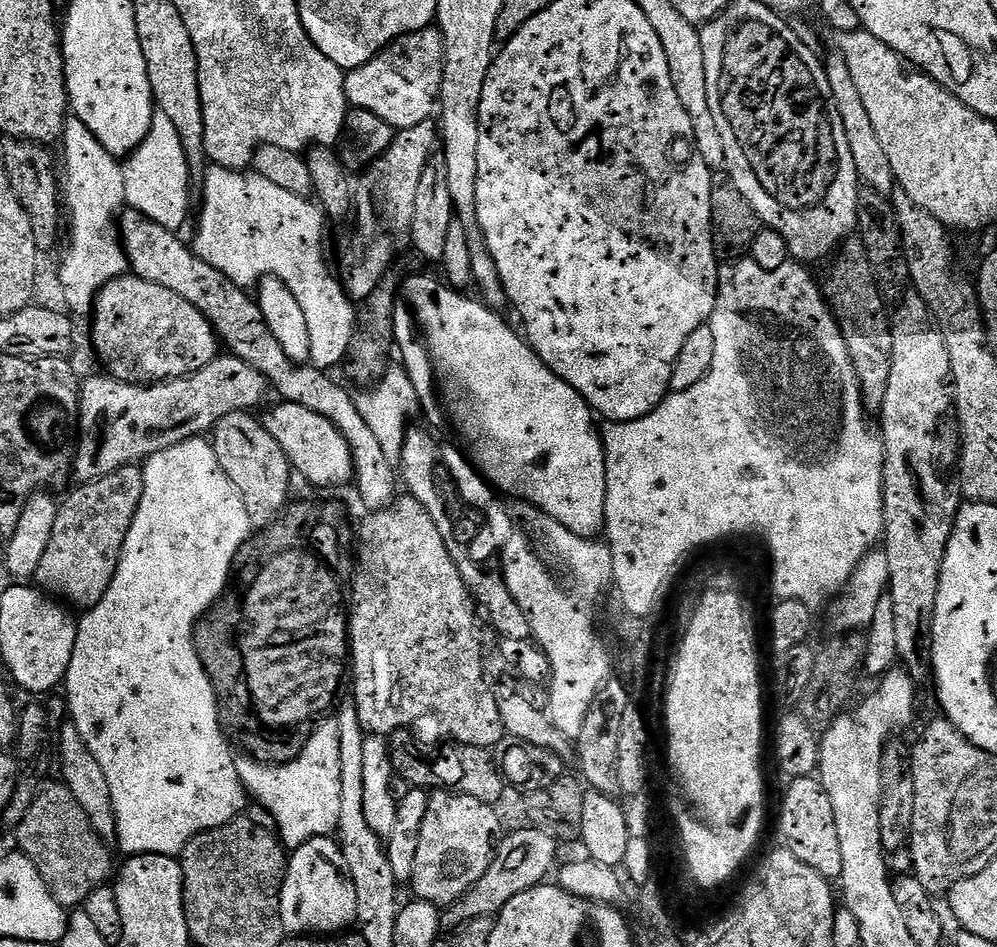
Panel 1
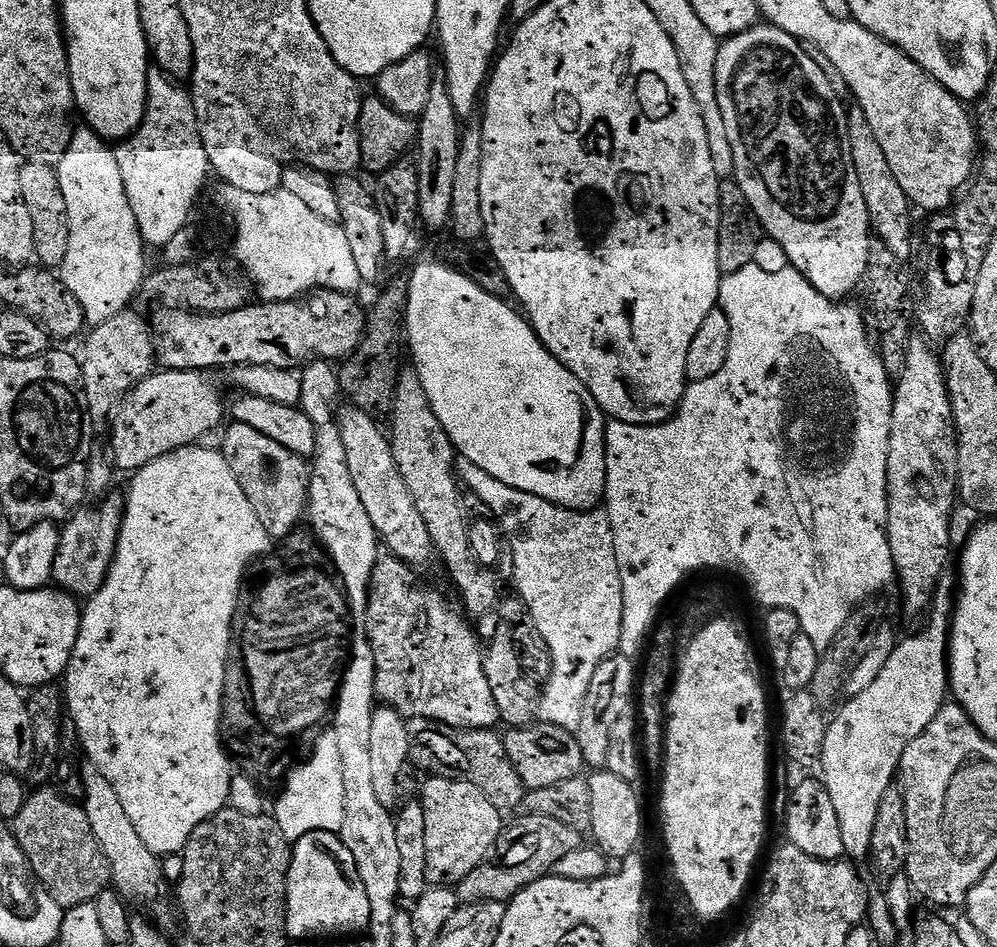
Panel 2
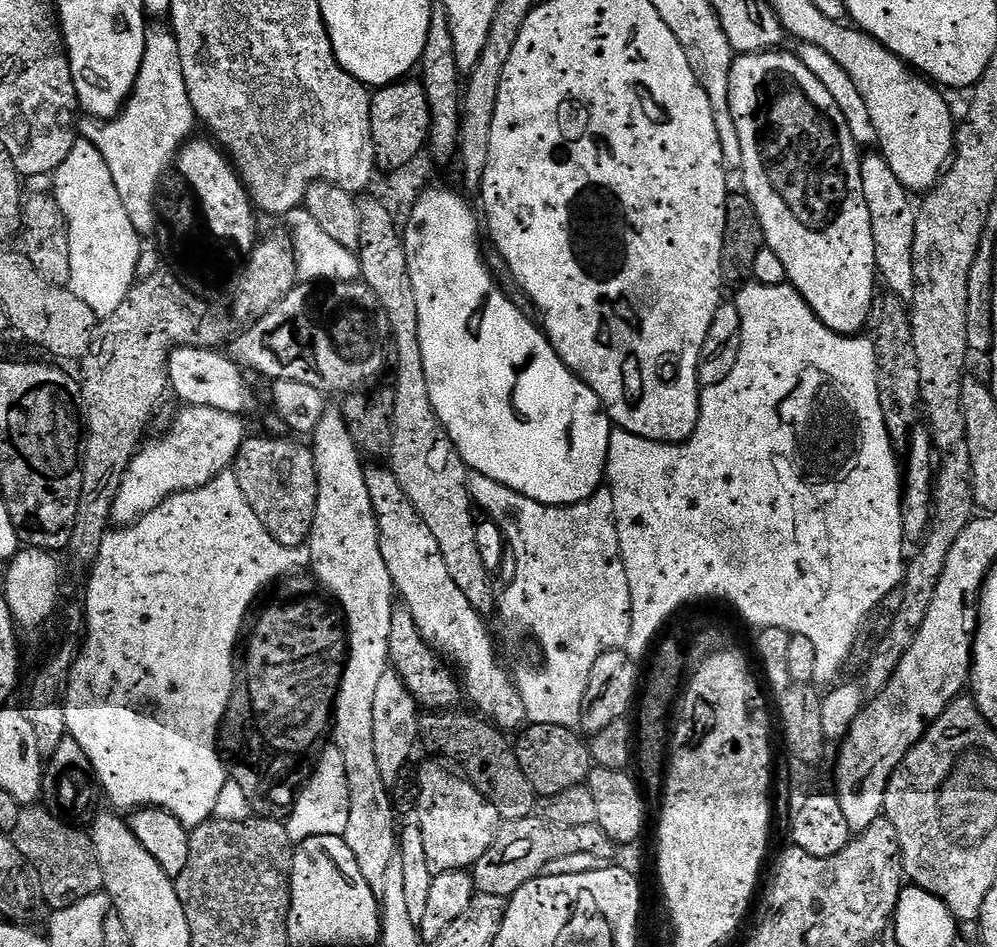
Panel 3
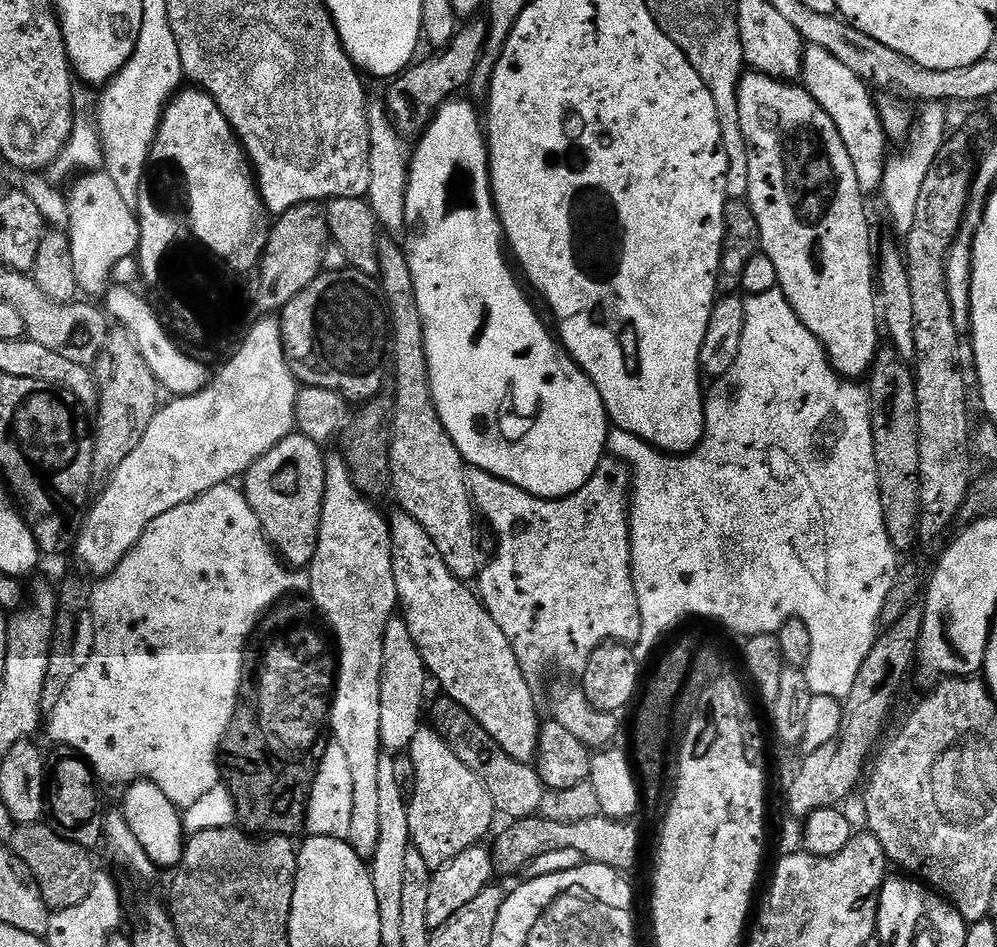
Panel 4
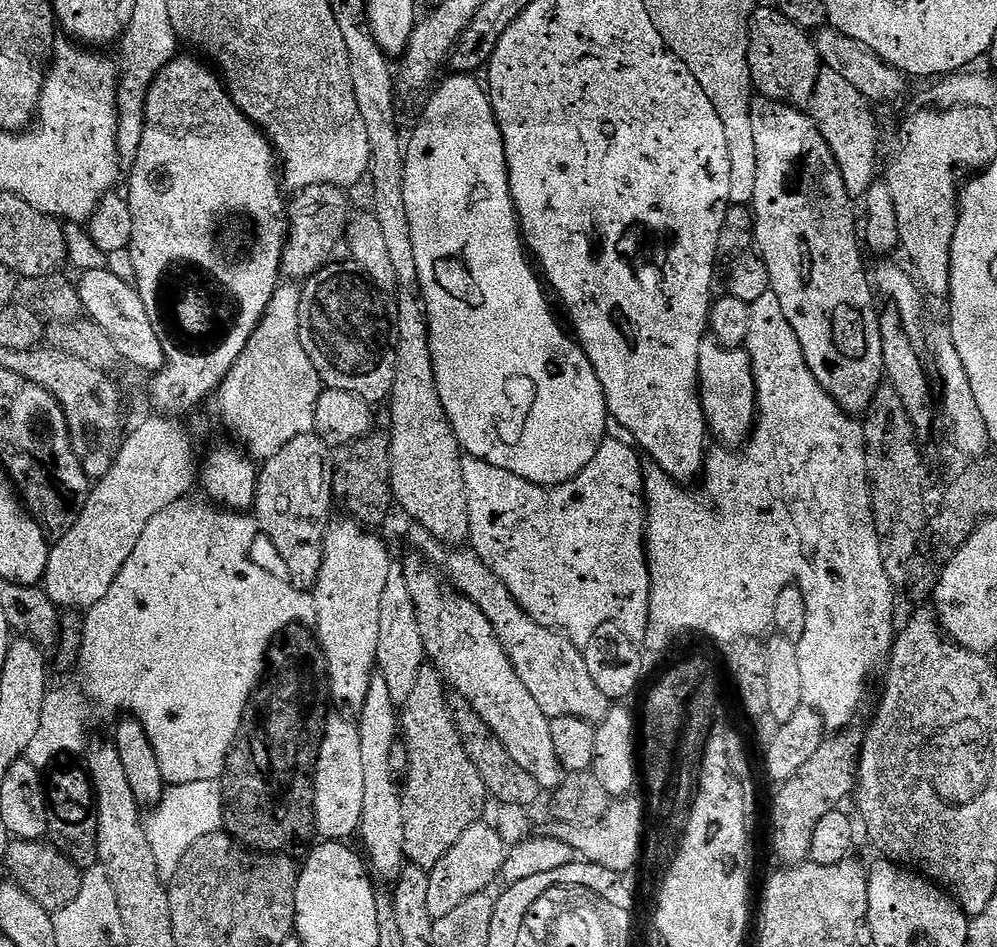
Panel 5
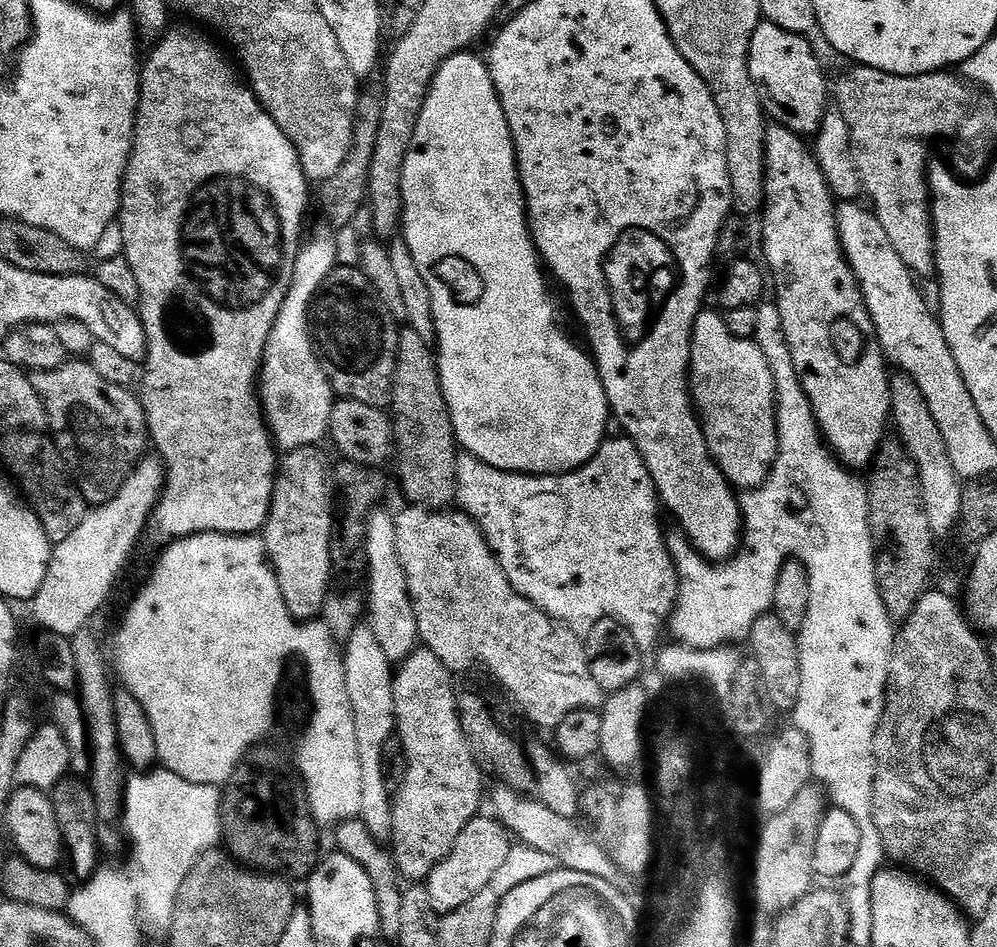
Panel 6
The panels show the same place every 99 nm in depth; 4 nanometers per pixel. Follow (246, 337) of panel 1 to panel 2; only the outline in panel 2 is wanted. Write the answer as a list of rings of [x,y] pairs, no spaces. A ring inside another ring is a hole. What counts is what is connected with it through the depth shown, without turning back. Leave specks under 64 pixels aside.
[[[353,406],[341,407],[338,419],[342,442],[346,442],[350,476],[354,478],[358,498],[362,498],[362,506],[366,506],[366,514],[370,514],[370,522],[374,522],[374,530],[383,547],[407,564],[421,566],[430,563],[434,560],[430,530],[426,530],[426,522],[422,522],[422,514],[418,514],[418,506],[414,506],[410,486],[406,486],[402,470],[398,470],[398,462],[394,462],[389,433],[385,429],[383,432],[373,417]]]

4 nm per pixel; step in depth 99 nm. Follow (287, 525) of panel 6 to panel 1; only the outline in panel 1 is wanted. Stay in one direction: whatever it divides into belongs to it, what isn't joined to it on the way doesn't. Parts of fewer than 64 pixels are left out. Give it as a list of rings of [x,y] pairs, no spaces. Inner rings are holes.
[[[251,411],[226,414],[216,423],[214,447],[220,465],[238,486],[253,525],[267,526],[284,512],[290,503],[288,491],[292,488],[294,469],[292,461],[282,450],[282,446],[269,434],[267,427],[255,420]]]

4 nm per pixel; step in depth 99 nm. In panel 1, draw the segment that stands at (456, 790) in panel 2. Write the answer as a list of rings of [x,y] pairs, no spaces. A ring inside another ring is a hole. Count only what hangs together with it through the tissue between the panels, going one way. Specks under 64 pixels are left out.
[[[436,790],[429,795],[428,813],[420,831],[416,867],[412,869],[410,881],[410,887],[416,891],[413,892],[415,899],[437,906],[451,906],[469,892],[474,882],[478,882],[478,878],[486,874],[486,870],[490,870],[492,858],[496,855],[498,841],[502,836],[500,816],[496,811],[493,805],[478,802],[478,798],[473,796],[461,796],[447,790]]]

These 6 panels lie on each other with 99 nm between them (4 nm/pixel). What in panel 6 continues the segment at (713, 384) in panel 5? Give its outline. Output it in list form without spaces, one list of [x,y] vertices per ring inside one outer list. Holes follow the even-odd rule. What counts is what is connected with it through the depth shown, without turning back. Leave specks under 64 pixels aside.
[[[702,310],[694,322],[692,349],[688,363],[688,387],[692,394],[692,406],[706,438],[712,461],[736,490],[757,488],[768,479],[776,462],[776,450],[780,443],[776,433],[776,383],[766,362],[766,354],[756,345],[755,339],[734,338],[726,330],[726,322],[719,311]]]

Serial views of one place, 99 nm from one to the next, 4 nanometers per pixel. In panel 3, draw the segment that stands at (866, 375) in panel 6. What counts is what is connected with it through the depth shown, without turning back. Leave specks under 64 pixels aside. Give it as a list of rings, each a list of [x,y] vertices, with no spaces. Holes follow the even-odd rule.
[[[769,50],[766,52],[745,52],[737,55],[730,70],[730,114],[734,118],[734,126],[738,130],[738,142],[742,142],[742,170],[744,171],[744,192],[754,202],[754,210],[758,210],[758,218],[762,222],[764,242],[767,248],[778,254],[782,266],[786,266],[787,283],[806,298],[806,302],[814,310],[814,314],[830,330],[843,336],[854,336],[865,331],[864,323],[868,315],[873,315],[872,299],[878,288],[876,271],[876,255],[874,254],[874,230],[870,226],[870,210],[866,210],[866,198],[862,194],[862,174],[860,162],[861,149],[851,136],[850,126],[843,116],[842,110],[832,94],[799,60],[797,53],[790,50]]]

